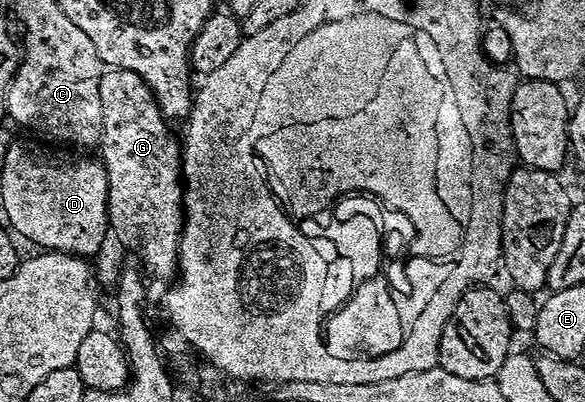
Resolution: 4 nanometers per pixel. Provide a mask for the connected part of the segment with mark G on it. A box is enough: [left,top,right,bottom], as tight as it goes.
[98,68,184,279]

